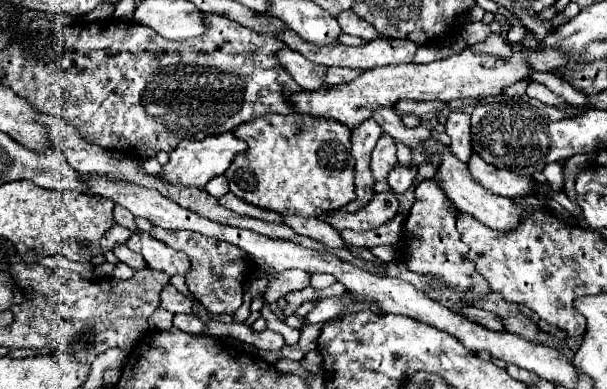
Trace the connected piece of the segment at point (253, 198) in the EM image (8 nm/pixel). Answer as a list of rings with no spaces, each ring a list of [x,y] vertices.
[[[269,112],[249,124],[241,124],[235,132],[247,142],[247,150],[233,160],[225,178],[229,180],[229,190],[241,200],[279,214],[323,216],[355,198],[351,132],[345,124]]]

